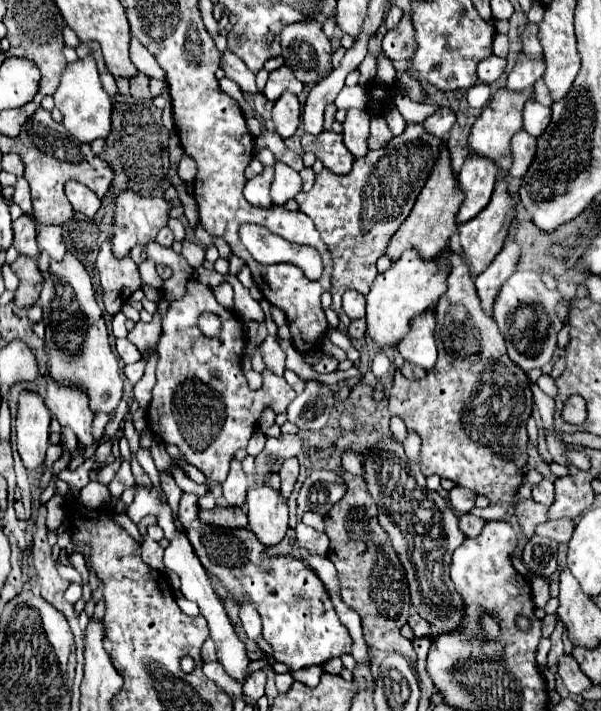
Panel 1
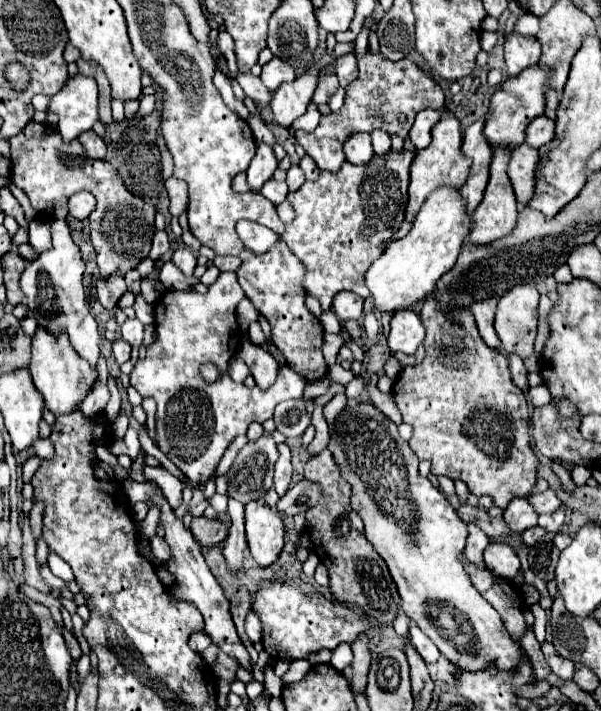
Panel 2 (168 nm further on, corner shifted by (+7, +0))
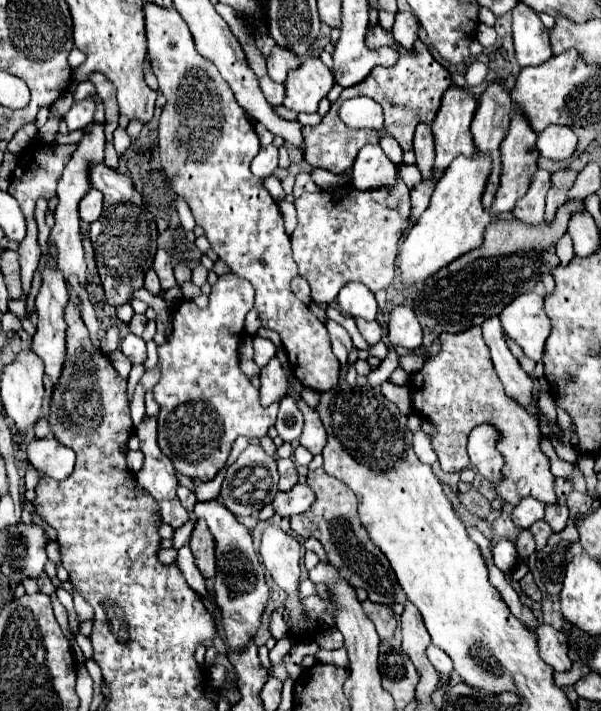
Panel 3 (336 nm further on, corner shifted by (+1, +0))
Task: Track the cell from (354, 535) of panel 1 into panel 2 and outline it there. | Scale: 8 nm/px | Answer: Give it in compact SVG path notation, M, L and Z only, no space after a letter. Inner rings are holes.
M324 449L322 453L314 455L306 463L304 477L308 481L320 483L324 489L324 497L320 499L320 503L310 511L306 511L304 533L312 543L312 551L318 555L320 563L324 563L328 569L332 597L346 605L358 605L380 627L392 625L400 609L400 595L396 591L396 583L388 573L384 559L374 551L374 547L364 535L364 523L350 505L352 489L342 479L332 453Z

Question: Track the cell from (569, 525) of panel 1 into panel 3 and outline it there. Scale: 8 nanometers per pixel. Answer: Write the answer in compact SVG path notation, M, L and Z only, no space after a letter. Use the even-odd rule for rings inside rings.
M526 529L518 535L518 541L516 541L516 553L518 553L518 559L526 559L528 555L532 555L536 551L536 543L534 543L534 537L532 533Z

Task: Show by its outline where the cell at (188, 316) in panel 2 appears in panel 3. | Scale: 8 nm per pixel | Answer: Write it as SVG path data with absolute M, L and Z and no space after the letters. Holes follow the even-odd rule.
M226 273L212 287L208 307L200 309L194 301L180 301L174 307L174 331L170 339L158 347L158 365L162 369L162 377L152 389L154 399L160 405L158 445L164 451L164 455L172 461L174 469L186 477L212 481L216 473L226 465L236 437L264 437L276 421L278 403L262 407L258 401L258 389L240 369L238 343L244 335L244 317L252 309L252 305L254 287L246 279L236 277L234 273Z

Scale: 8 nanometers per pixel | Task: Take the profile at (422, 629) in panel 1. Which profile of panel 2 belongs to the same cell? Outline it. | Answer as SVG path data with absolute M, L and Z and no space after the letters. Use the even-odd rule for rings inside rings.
M410 625L410 643L414 645L414 649L426 659L426 661L438 661L440 651L438 647L418 629L418 625Z

